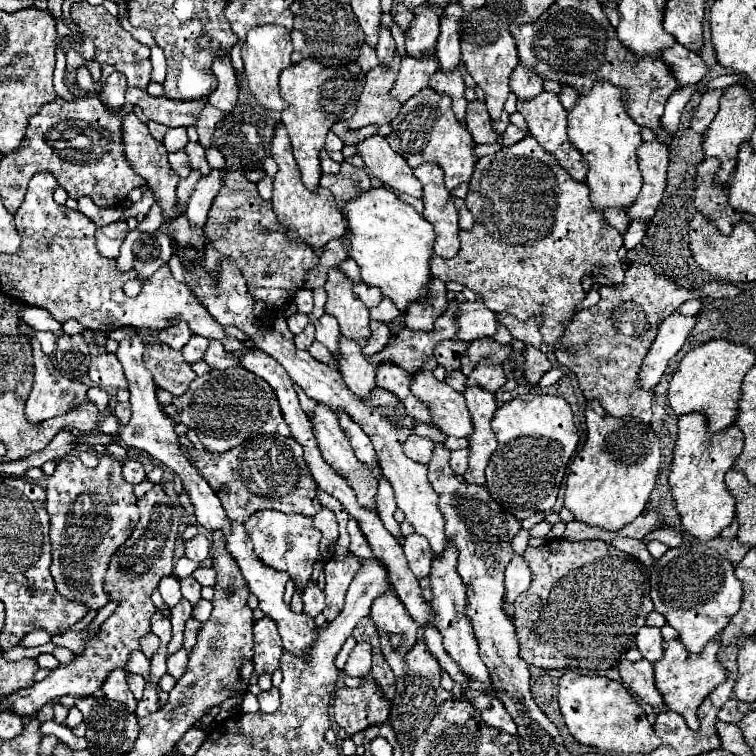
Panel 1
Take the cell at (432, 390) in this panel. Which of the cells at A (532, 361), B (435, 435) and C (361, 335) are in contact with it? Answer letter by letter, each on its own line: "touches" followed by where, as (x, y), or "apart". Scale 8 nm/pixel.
A: apart
B: touches (441, 430)
C: apart

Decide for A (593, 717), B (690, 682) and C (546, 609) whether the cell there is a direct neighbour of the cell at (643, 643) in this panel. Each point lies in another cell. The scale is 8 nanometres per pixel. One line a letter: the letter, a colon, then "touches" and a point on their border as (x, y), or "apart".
A: apart
B: touches (662, 653)
C: touches (636, 633)

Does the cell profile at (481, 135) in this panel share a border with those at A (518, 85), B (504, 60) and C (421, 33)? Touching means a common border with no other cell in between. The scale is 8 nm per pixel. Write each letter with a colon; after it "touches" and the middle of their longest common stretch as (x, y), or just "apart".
A: apart
B: touches (487, 109)
C: apart

